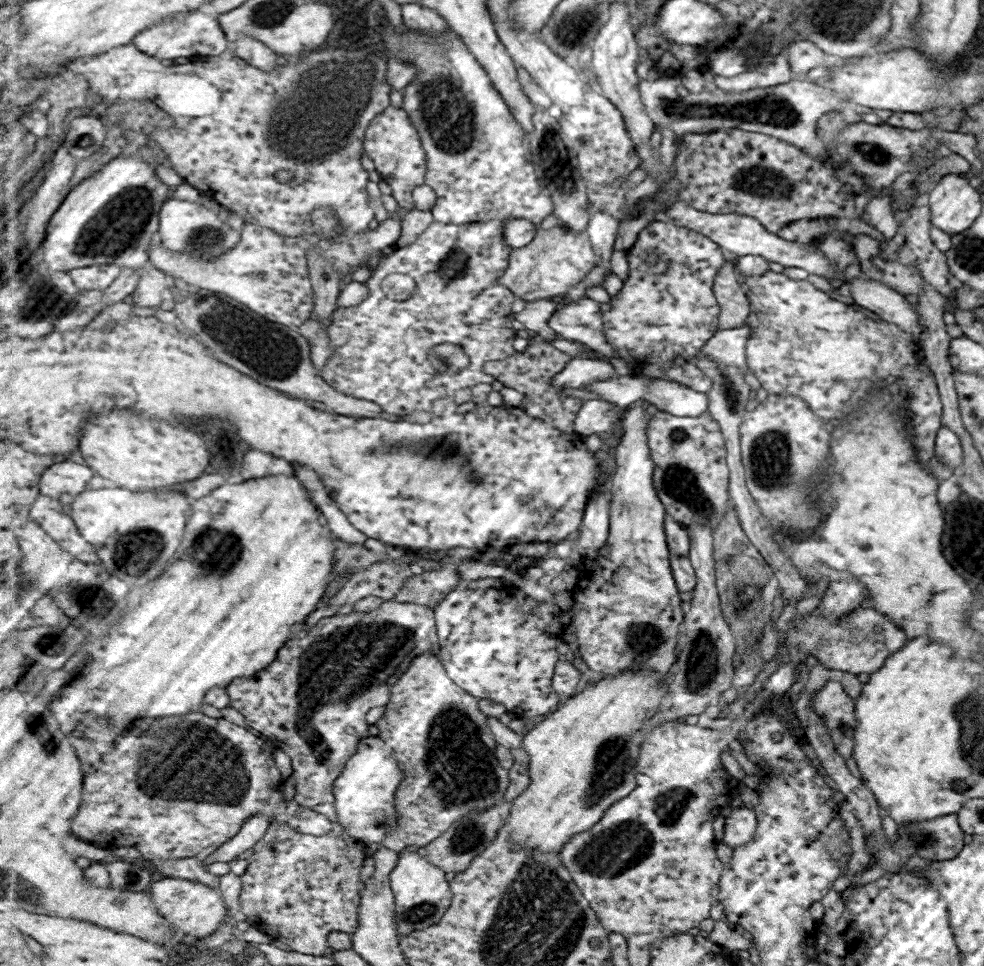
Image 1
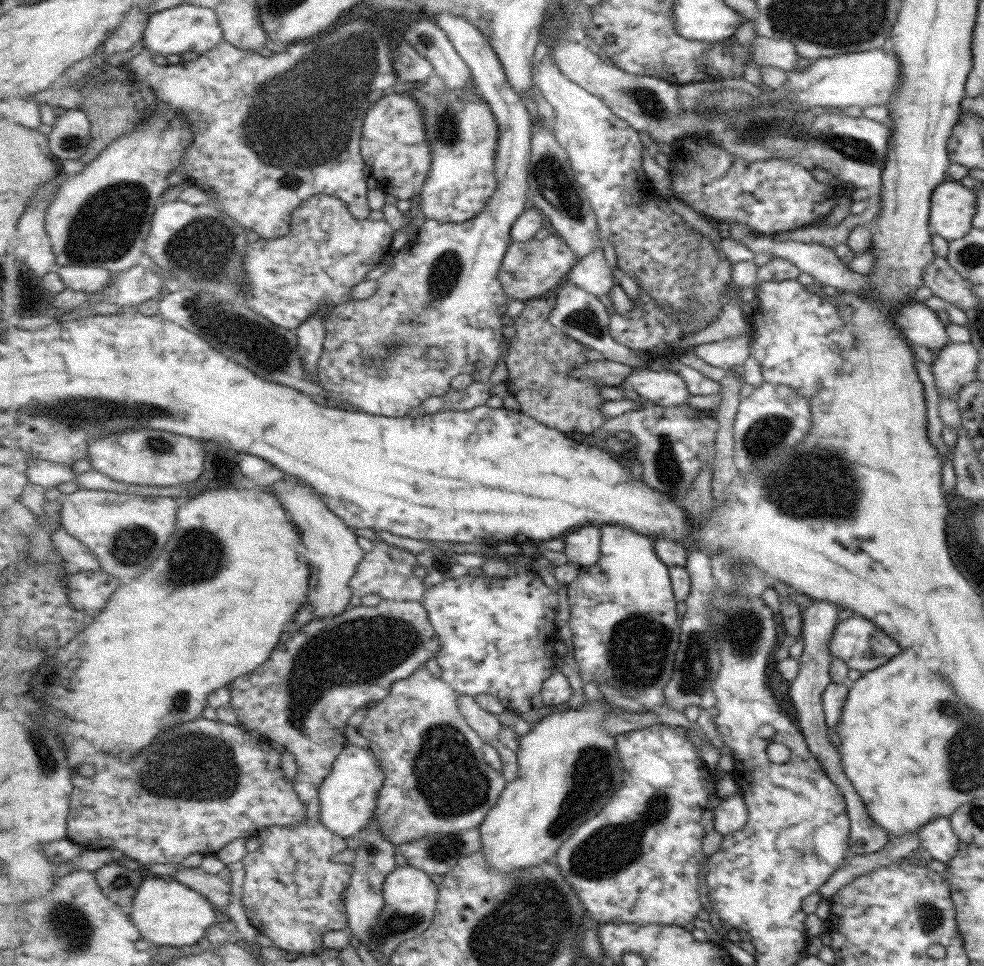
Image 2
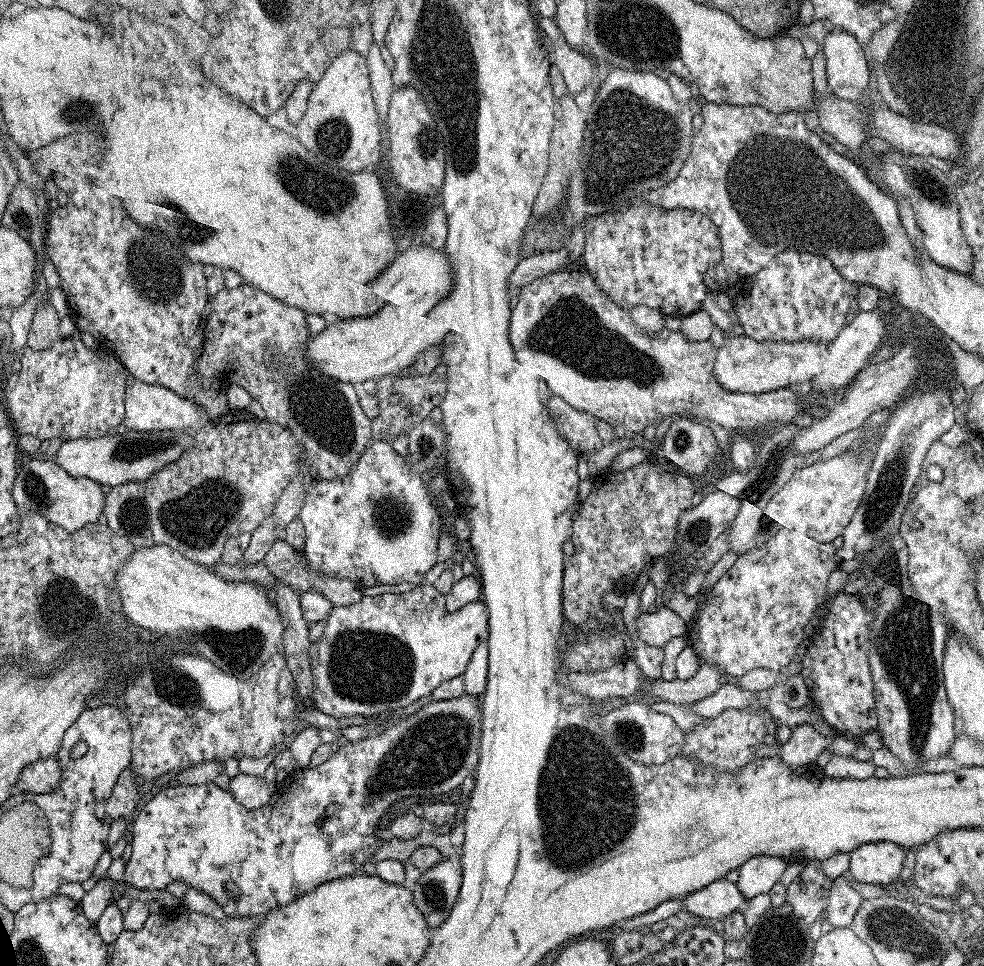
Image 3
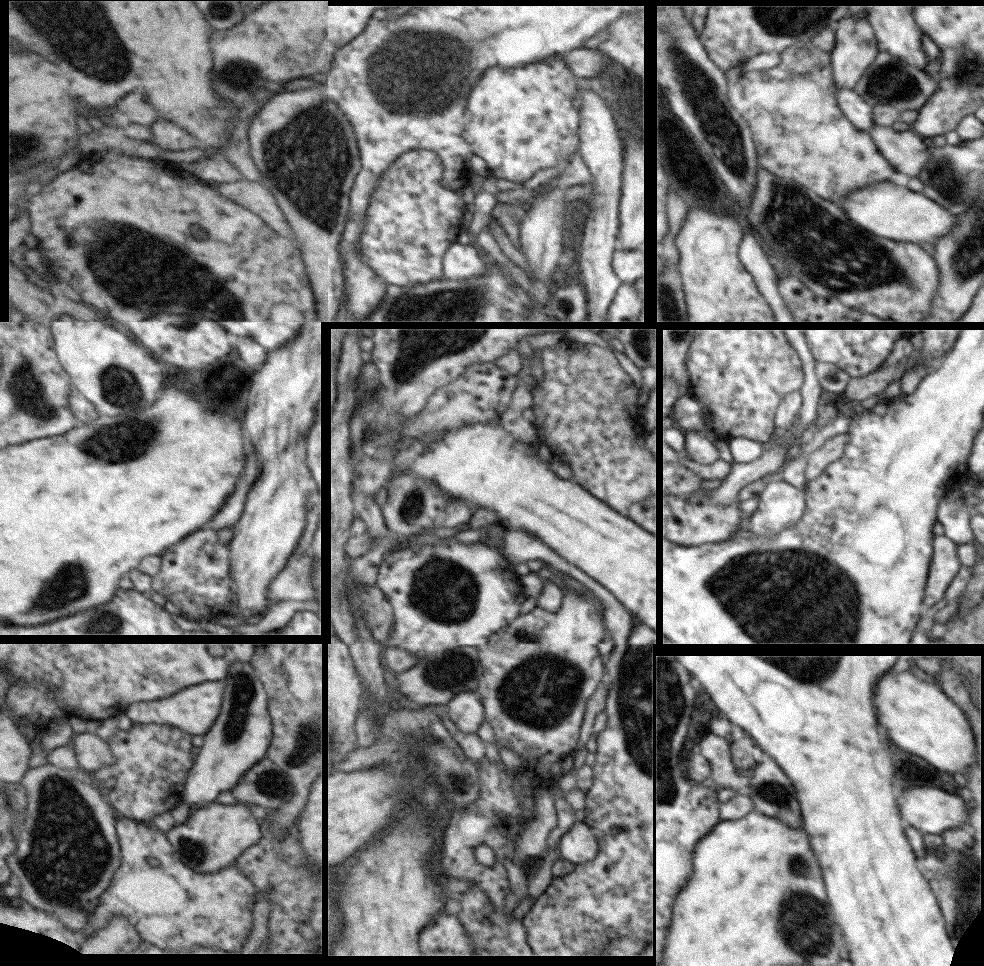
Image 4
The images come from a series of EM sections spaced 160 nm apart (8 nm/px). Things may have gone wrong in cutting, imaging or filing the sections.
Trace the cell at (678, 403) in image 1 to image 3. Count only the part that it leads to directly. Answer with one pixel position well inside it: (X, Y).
(656, 629)

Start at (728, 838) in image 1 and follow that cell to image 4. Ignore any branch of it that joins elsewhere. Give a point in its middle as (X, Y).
(578, 845)

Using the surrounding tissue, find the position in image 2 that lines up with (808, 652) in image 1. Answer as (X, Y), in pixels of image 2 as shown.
(808, 652)

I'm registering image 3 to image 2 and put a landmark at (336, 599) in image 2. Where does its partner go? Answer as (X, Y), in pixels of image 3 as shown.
(355, 367)

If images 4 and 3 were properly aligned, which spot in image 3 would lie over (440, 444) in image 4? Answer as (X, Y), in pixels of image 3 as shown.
(510, 418)

